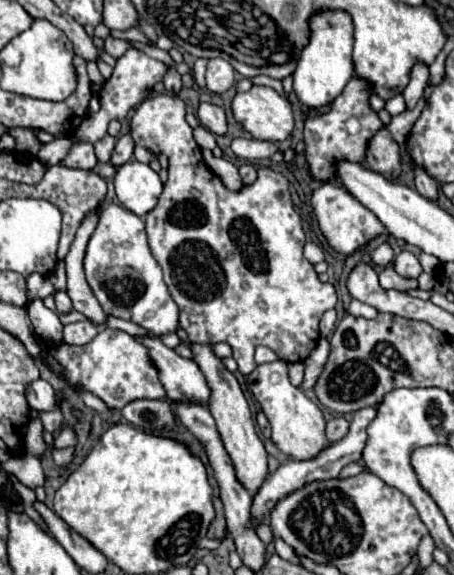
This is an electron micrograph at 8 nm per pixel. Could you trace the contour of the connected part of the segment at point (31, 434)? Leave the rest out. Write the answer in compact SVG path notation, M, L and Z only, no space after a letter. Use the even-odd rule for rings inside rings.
M33 418L33 420L29 422L27 434L25 434L25 452L27 452L27 454L31 454L31 456L35 456L35 458L41 458L41 456L45 454L47 444L45 444L45 440L43 440L43 432L45 432L45 428L43 428L41 420L39 420L39 418Z

